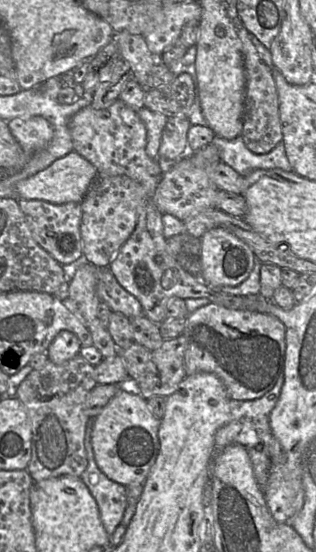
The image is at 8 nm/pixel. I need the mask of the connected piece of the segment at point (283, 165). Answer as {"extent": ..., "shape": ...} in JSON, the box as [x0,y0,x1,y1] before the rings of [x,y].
{"extent":[211,135,292,176],"shape":[[[215,135],[211,143],[217,147],[221,161],[242,176],[248,176],[258,169],[272,170],[279,168],[287,172],[292,171],[282,142],[266,154],[251,152],[244,144],[242,135],[232,140]]]}

